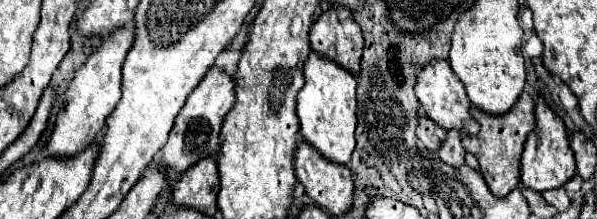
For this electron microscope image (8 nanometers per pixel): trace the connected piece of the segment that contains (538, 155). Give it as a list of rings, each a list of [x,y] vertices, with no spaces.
[[[539,99],[539,103],[535,105],[535,119],[537,125],[527,135],[525,151],[521,155],[521,187],[543,193],[549,189],[563,187],[575,175],[575,159],[567,141],[563,121],[545,105],[543,99]]]

